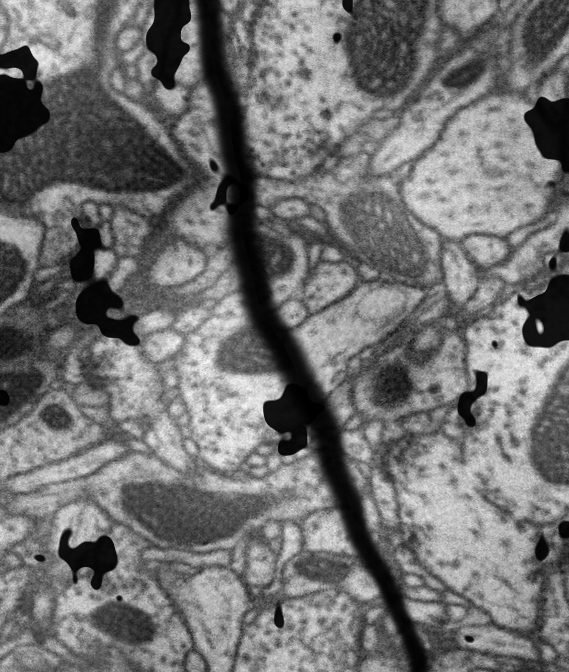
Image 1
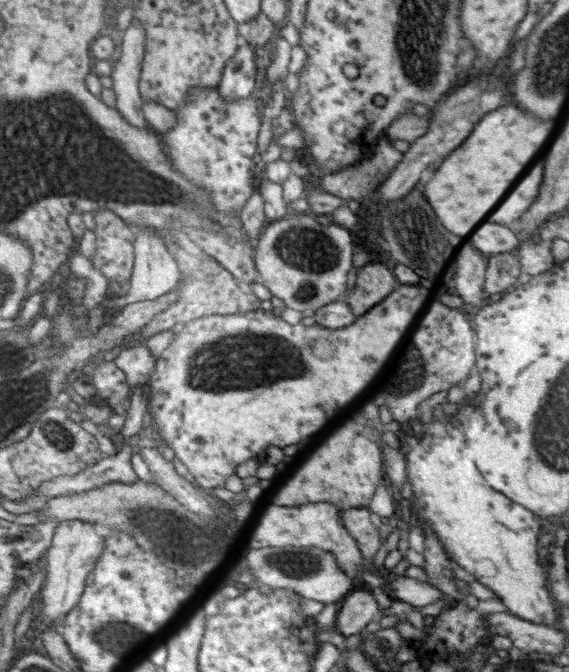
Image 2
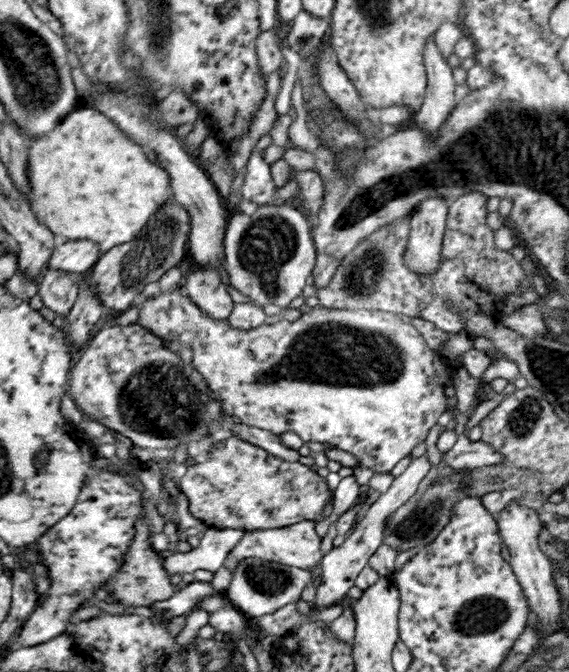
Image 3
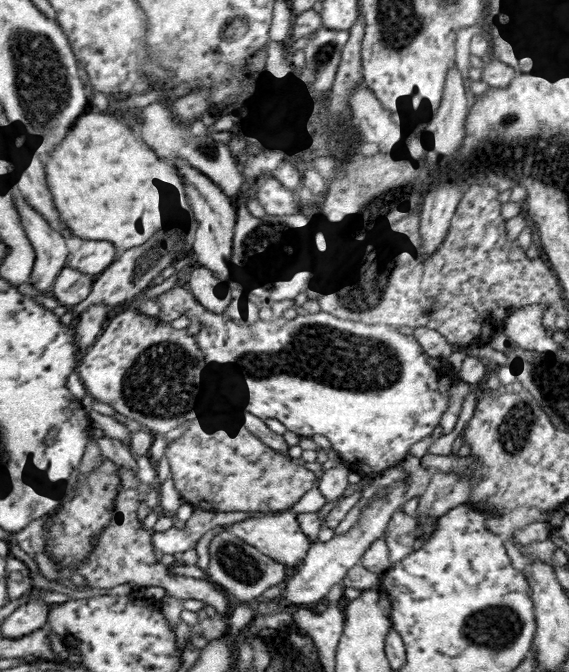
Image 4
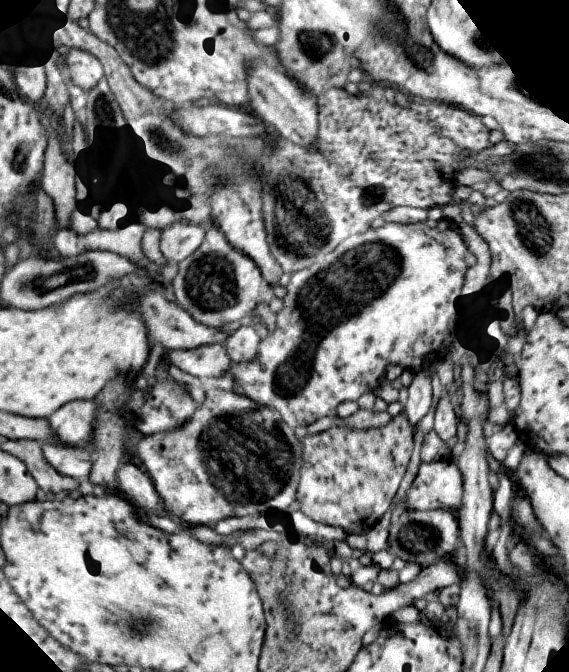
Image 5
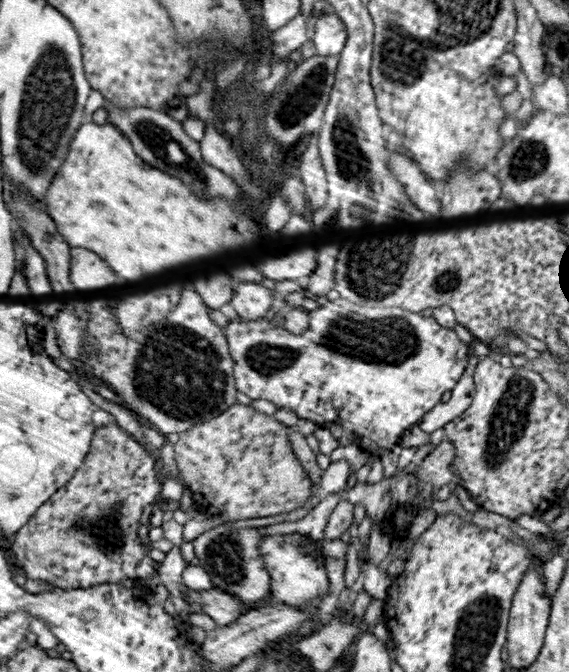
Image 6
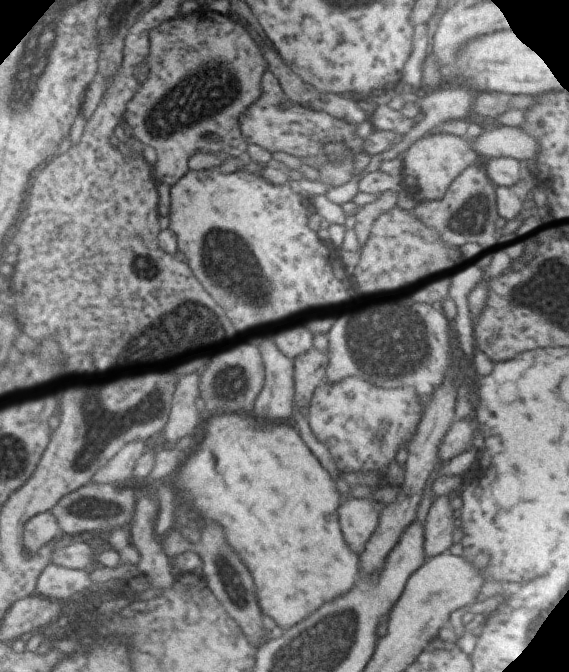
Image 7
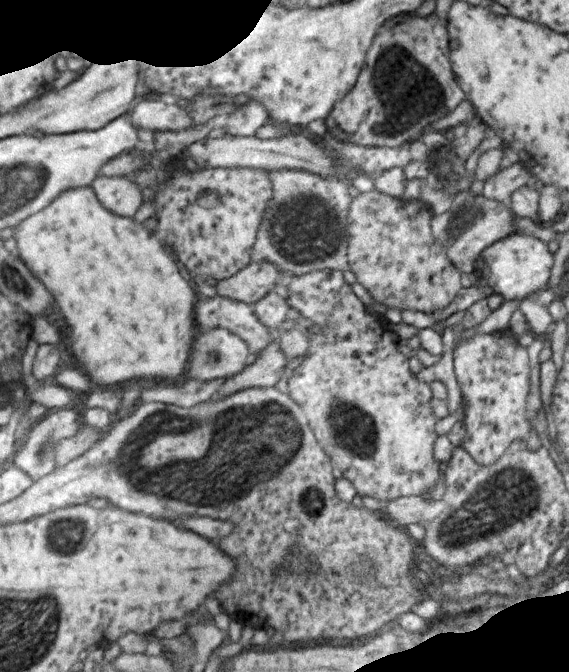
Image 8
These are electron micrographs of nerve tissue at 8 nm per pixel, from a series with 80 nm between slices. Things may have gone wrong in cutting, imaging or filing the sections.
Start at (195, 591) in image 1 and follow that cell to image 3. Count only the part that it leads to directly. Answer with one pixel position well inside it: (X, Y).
(376, 615)

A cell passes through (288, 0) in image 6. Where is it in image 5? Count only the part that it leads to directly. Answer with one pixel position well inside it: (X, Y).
(32, 76)

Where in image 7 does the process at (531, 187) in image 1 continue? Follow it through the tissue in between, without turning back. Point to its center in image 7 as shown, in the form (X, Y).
(279, 509)

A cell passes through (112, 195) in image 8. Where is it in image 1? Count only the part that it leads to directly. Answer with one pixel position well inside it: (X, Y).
(483, 250)

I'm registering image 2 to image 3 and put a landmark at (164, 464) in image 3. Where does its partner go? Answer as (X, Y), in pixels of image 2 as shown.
(391, 433)

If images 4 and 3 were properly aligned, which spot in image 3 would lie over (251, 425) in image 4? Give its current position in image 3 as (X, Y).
(269, 443)

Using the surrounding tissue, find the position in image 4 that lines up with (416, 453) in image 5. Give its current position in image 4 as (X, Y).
(292, 509)

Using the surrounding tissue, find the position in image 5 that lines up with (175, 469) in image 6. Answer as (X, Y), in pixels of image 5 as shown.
(320, 525)

